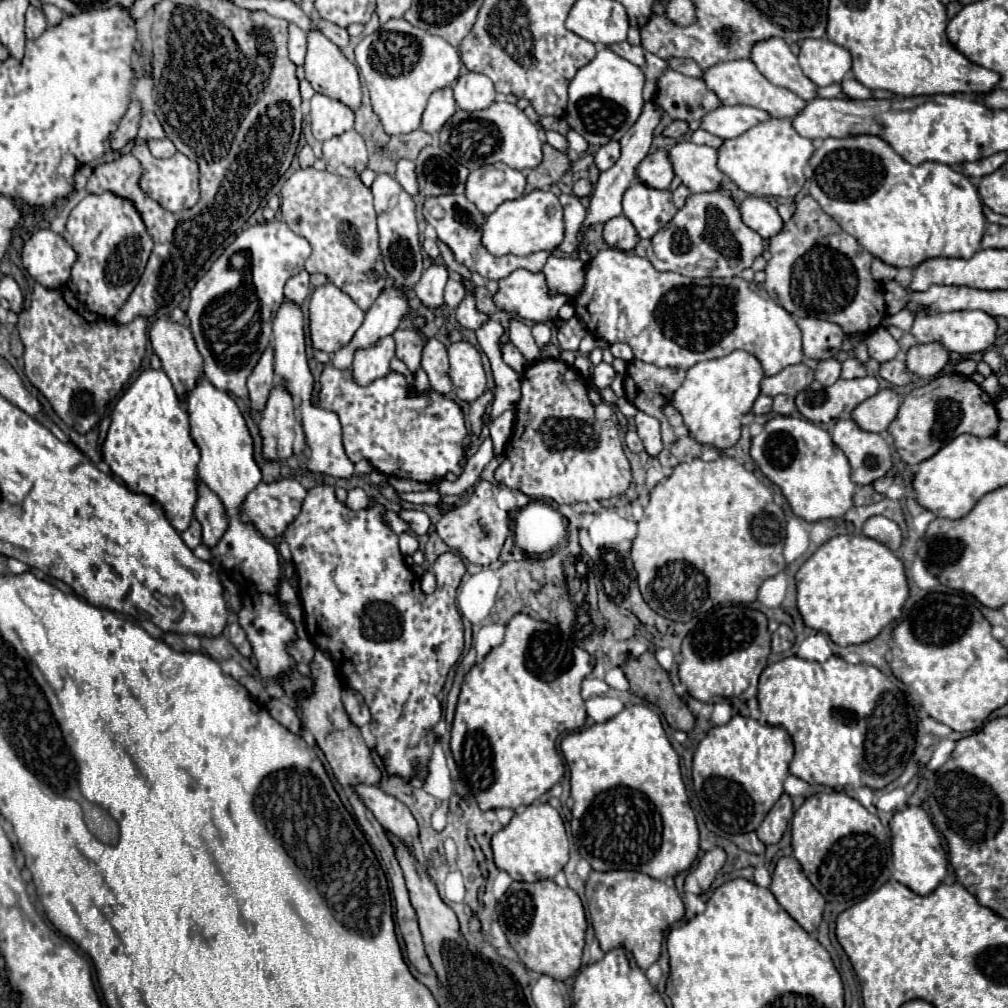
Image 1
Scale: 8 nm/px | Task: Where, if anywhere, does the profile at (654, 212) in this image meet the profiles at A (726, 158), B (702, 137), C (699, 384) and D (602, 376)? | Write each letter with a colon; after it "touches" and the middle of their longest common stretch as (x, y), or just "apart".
A: apart
B: apart
C: apart
D: apart

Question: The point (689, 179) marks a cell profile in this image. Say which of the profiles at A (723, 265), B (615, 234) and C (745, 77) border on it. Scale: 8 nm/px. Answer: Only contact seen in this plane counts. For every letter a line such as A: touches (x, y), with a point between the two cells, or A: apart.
A: touches (707, 191)
B: apart
C: apart

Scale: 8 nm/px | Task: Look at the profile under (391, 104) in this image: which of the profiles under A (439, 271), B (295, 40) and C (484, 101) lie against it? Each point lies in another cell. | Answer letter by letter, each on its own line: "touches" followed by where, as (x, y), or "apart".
A: apart
B: apart
C: touches (457, 78)

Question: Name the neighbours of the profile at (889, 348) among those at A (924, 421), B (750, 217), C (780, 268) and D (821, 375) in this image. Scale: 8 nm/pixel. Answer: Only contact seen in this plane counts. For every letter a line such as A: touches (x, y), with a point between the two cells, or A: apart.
A: apart
B: apart
C: touches (873, 329)
D: apart

